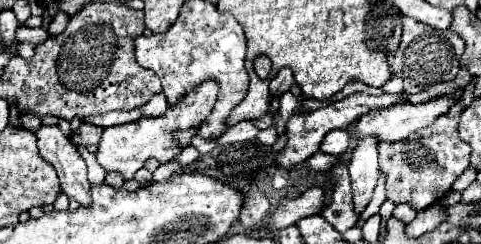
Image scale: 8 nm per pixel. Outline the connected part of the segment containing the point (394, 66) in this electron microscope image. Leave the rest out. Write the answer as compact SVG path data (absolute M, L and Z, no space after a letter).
M403 18L403 36L395 54L389 54L389 68L403 80L407 94L419 94L433 84L449 82L459 72L459 60L463 54L463 40L451 30L435 30L423 22Z

